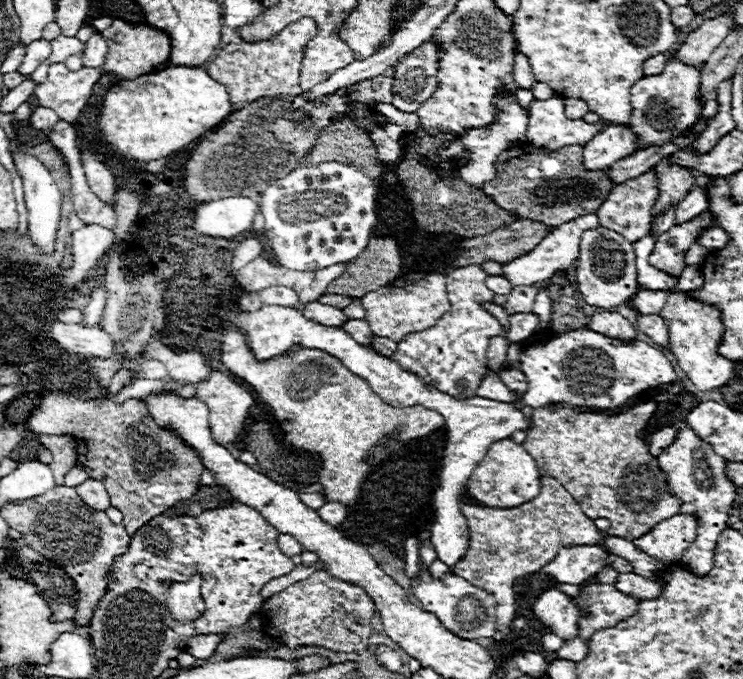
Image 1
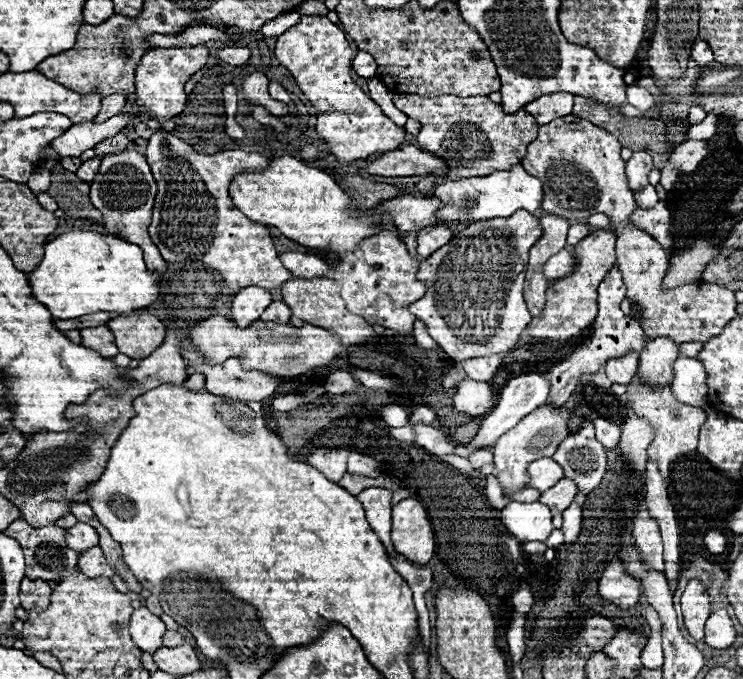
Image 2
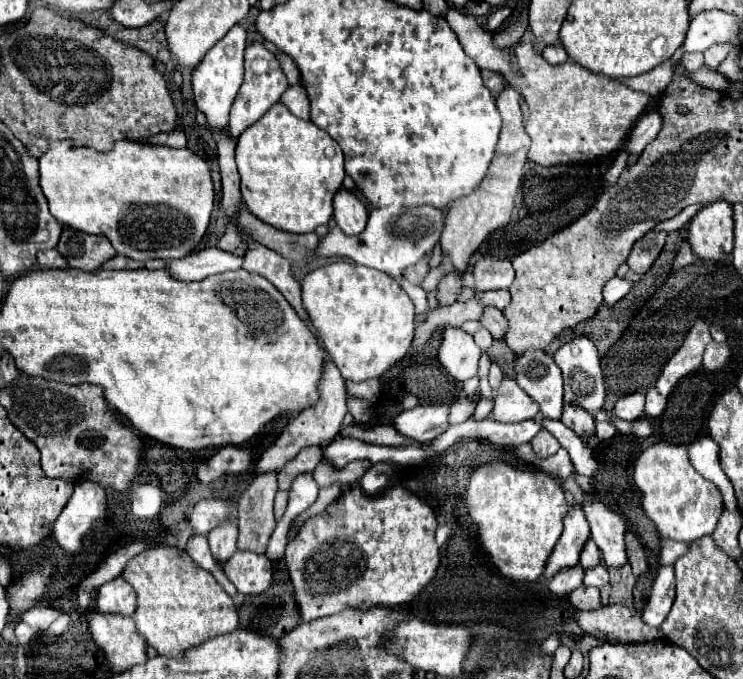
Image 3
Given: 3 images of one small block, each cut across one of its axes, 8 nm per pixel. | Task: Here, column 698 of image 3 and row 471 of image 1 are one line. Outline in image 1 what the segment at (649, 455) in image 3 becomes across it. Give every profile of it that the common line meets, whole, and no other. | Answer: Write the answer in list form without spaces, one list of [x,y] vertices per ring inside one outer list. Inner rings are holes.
[[[510,438],[498,440],[490,446],[484,460],[474,470],[468,482],[468,494],[480,506],[488,508],[516,508],[524,502],[534,500],[540,494],[540,474],[532,456]]]

